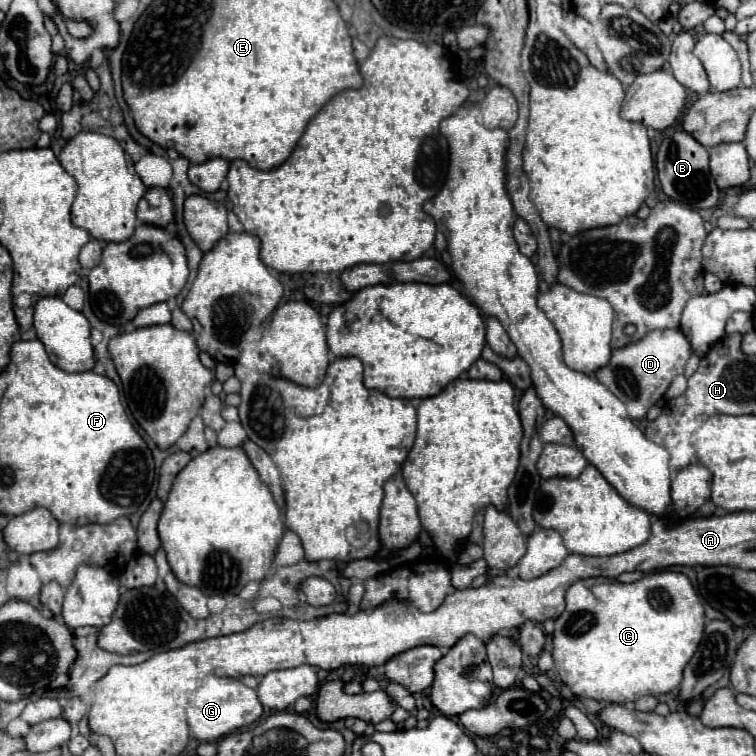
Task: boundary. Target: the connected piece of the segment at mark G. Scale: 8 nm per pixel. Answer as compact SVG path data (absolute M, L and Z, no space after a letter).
M209 676L201 684L201 688L197 688L197 692L193 692L193 696L189 700L187 722L189 722L191 736L195 740L215 742L215 740L223 738L225 734L229 734L229 732L233 732L237 728L251 726L253 722L257 722L261 718L261 714L263 714L263 706L257 700L257 692L253 688L247 688L237 678Z

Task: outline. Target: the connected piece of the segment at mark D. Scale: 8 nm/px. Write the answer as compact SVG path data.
M653 330L635 344L615 348L611 352L609 364L599 368L595 372L595 378L627 406L627 412L633 420L641 420L645 418L647 410L659 398L663 398L671 380L679 374L679 368L683 374L689 356L691 356L691 344L681 330Z

